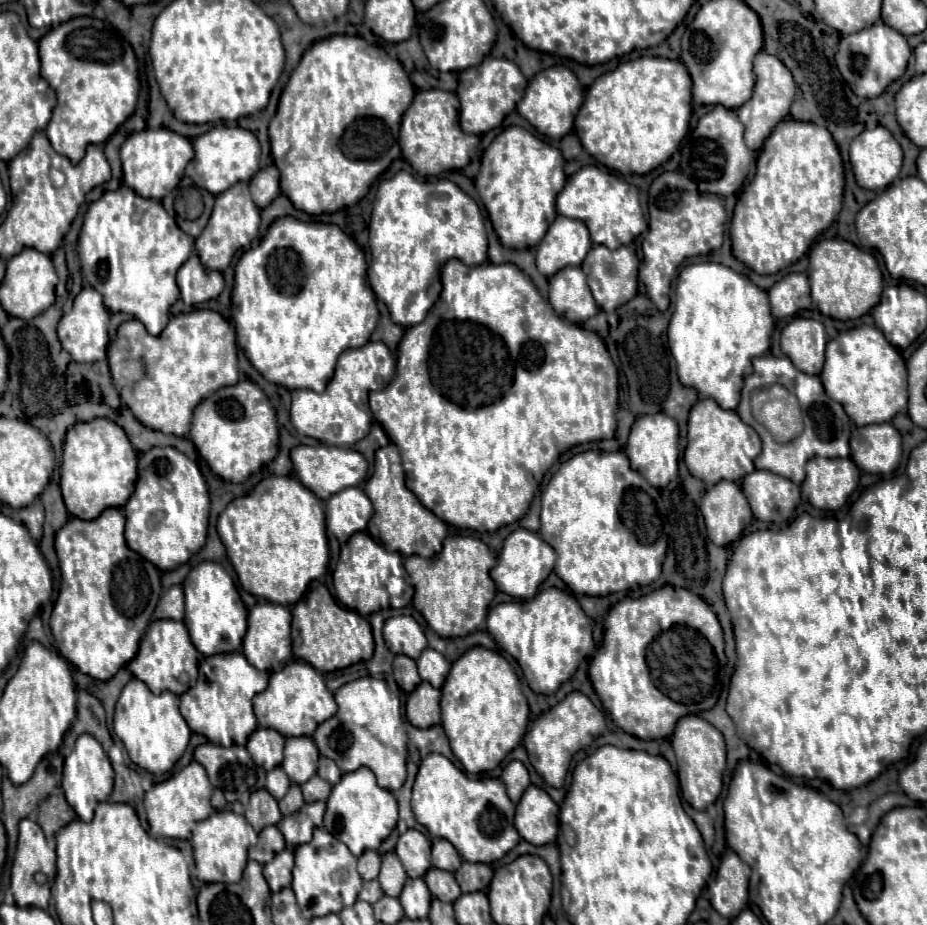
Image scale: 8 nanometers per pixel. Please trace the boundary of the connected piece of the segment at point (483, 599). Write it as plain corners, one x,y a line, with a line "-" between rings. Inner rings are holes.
447,537
443,551
423,559
407,557
405,569
415,587
413,607
425,617
429,627
441,637
463,637
469,635
483,623
489,603
495,597
495,583
489,577
489,569
495,565
495,555
489,547
473,537

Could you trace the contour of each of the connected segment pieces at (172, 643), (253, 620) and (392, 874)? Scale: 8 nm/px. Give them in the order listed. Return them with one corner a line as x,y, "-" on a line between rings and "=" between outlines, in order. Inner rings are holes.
153,621
139,645
137,657
133,657
133,661
129,661
127,669
141,681
145,681
145,685
149,685
149,689
153,693
163,693
163,691
171,691
175,695
185,693
187,689
191,689
196,684
199,675
200,654
193,647
193,643
189,641
189,633
183,621
=
261,601
249,611
249,627
243,641
243,653
249,659
251,665
255,665
261,671
275,673
277,669
283,669
285,663
291,659
291,611
289,607
=
387,853
381,861
381,873
377,877
381,891
389,897
399,897
401,889
407,881
407,873
399,861
399,857
395,853

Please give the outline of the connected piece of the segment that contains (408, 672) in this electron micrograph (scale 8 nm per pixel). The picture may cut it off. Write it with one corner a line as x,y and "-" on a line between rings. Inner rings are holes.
405,655
395,657
395,661
393,661
393,677
395,677
397,685
401,687
401,691
405,695
409,695
421,683
415,661
411,657
405,657

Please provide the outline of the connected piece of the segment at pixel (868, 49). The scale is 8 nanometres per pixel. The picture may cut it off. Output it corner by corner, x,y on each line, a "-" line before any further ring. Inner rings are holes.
875,23
873,27
863,29
861,33
841,37
839,49
835,55
835,63
837,63
837,69
843,75
845,83
851,87
851,91
861,99
871,99
871,97
881,95
889,83
893,83
895,79
899,79
903,75
907,61
909,61
909,53
911,53
911,49
909,49
906,37
897,33
895,29
889,29
889,25
885,25
885,23
-
853,55
865,57
865,65
861,71
851,69

